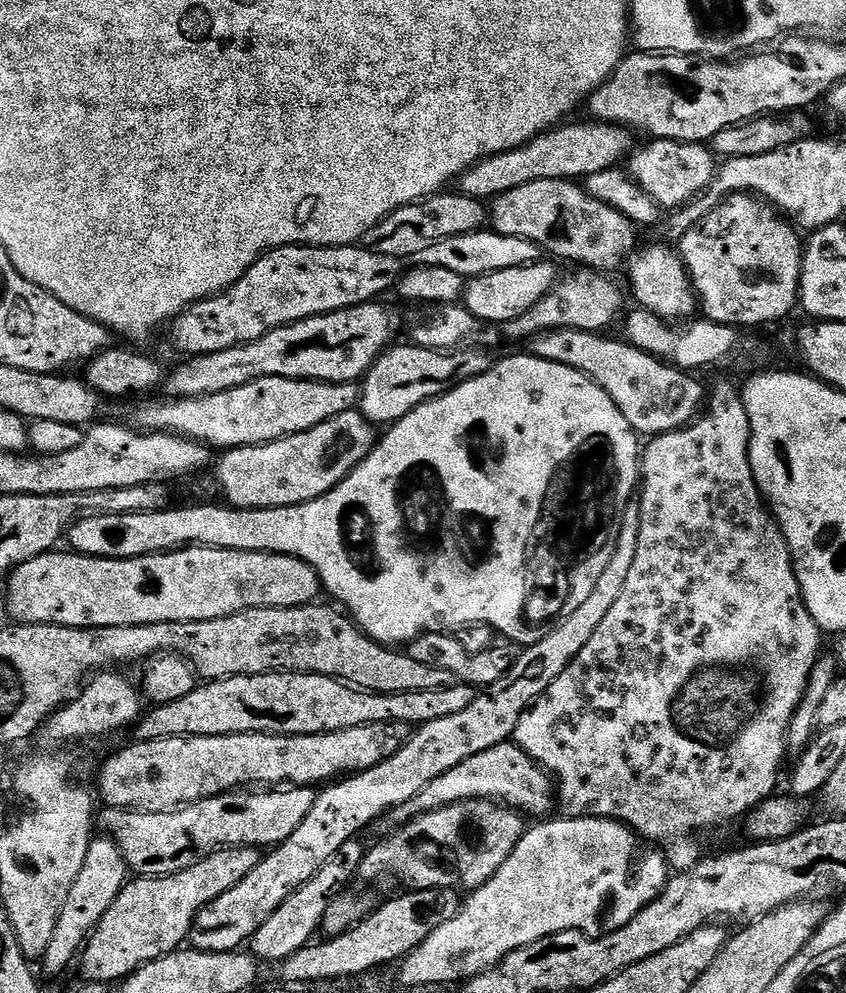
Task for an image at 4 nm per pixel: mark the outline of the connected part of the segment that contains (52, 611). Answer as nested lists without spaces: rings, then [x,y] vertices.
[[[189,546],[180,548],[176,552],[159,552],[153,556],[139,556],[133,560],[111,560],[101,556],[82,556],[71,550],[53,550],[44,552],[41,556],[30,558],[16,566],[7,577],[9,617],[17,624],[57,624],[67,628],[110,628],[124,626],[146,626],[150,623],[198,623],[214,618],[226,618],[230,614],[238,614],[242,610],[254,610],[255,608],[293,608],[303,604],[311,604],[319,601],[322,596],[322,585],[318,574],[306,562],[302,562],[293,556],[283,556],[273,552],[247,552],[246,550],[218,550],[217,548],[198,548]]]

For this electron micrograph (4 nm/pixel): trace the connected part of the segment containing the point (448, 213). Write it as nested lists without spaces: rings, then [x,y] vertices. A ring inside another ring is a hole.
[[[459,191],[440,192],[425,196],[423,200],[389,214],[366,234],[364,242],[374,250],[385,246],[391,255],[401,258],[406,254],[419,254],[426,246],[442,242],[442,238],[454,238],[456,234],[470,234],[481,231],[489,219],[490,212],[483,199],[461,195]]]

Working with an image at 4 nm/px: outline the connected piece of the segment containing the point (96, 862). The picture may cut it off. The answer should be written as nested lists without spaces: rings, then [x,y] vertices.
[[[112,838],[93,839],[90,850],[86,850],[86,862],[74,878],[74,886],[70,886],[70,894],[66,894],[66,906],[62,906],[62,914],[58,914],[58,926],[54,926],[54,934],[50,938],[50,946],[46,946],[46,954],[42,957],[44,972],[48,976],[60,976],[81,955],[88,942],[93,928],[98,926],[102,914],[114,906],[114,898],[130,879],[130,869],[122,850]]]

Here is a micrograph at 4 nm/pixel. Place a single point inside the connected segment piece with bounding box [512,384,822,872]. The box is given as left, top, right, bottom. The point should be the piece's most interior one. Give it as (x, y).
(673, 720)

